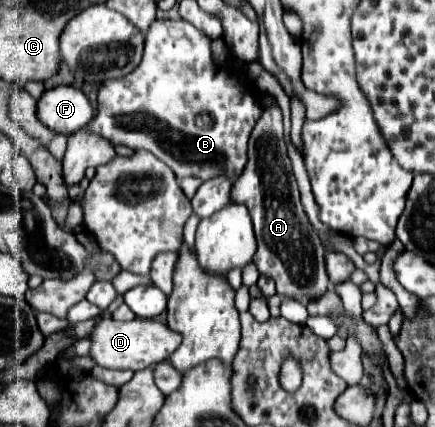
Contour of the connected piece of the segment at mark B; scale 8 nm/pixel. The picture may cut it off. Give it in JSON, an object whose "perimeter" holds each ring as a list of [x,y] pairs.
{"perimeter":[[[156,18],[150,28],[148,28],[148,34],[146,34],[146,48],[144,48],[144,60],[142,64],[122,76],[122,78],[114,78],[114,80],[106,80],[102,82],[100,90],[98,90],[98,108],[96,108],[96,114],[92,118],[92,122],[88,122],[86,130],[88,134],[98,134],[102,138],[106,138],[112,146],[128,146],[132,150],[148,150],[152,152],[158,160],[162,160],[166,166],[170,166],[170,170],[176,174],[176,178],[188,178],[188,176],[194,176],[194,178],[200,178],[202,182],[210,180],[210,178],[216,178],[216,176],[222,176],[226,174],[232,182],[236,182],[240,178],[240,174],[244,172],[244,166],[248,162],[248,140],[250,140],[250,134],[256,126],[256,122],[260,120],[264,108],[258,104],[256,96],[254,96],[256,88],[248,82],[242,82],[238,80],[230,70],[218,66],[212,58],[212,40],[198,28],[194,28],[190,22],[186,20],[172,20],[172,18]]]}

